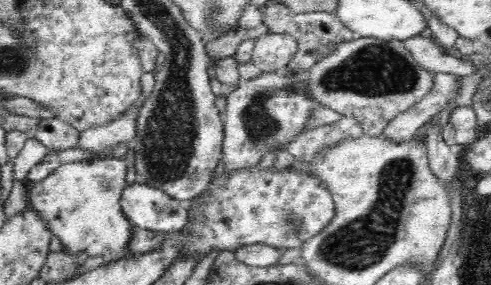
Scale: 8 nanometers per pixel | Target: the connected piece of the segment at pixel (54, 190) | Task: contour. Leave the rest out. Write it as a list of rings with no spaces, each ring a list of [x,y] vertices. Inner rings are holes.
[[[93,159],[93,161],[81,161],[77,163],[65,163],[57,168],[52,175],[42,181],[35,182],[29,191],[29,206],[37,210],[47,226],[51,228],[53,236],[57,236],[64,245],[64,252],[80,256],[95,257],[105,255],[109,261],[129,257],[125,250],[132,235],[132,225],[123,214],[121,199],[127,185],[127,163],[123,159]]]

